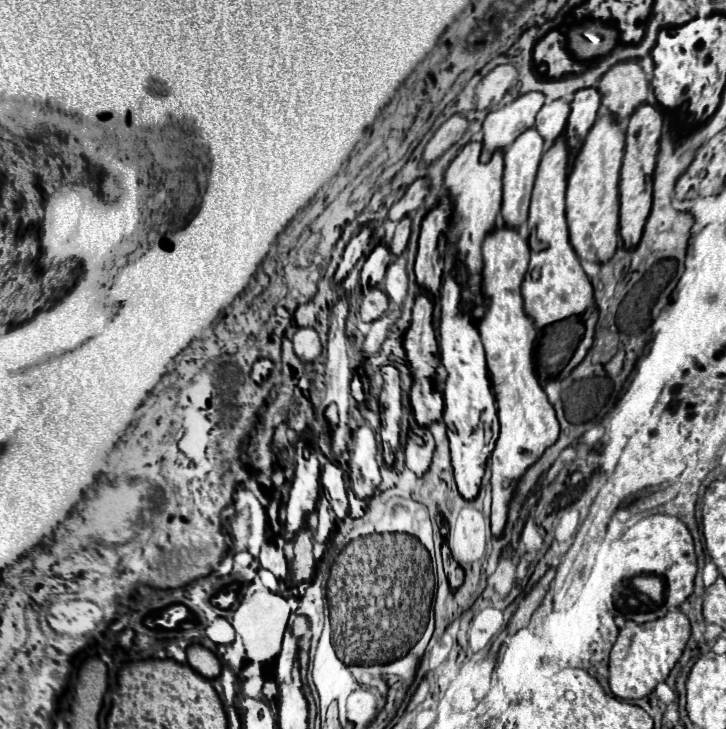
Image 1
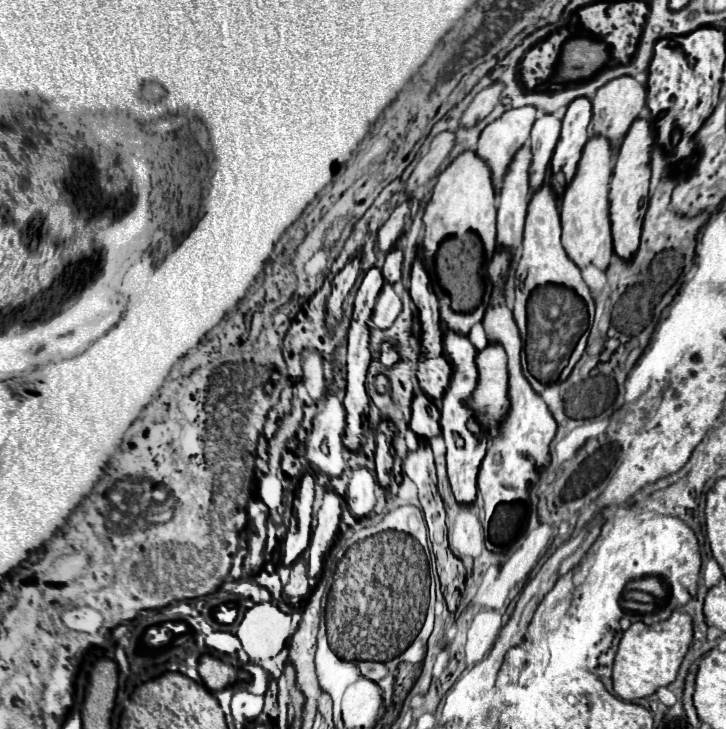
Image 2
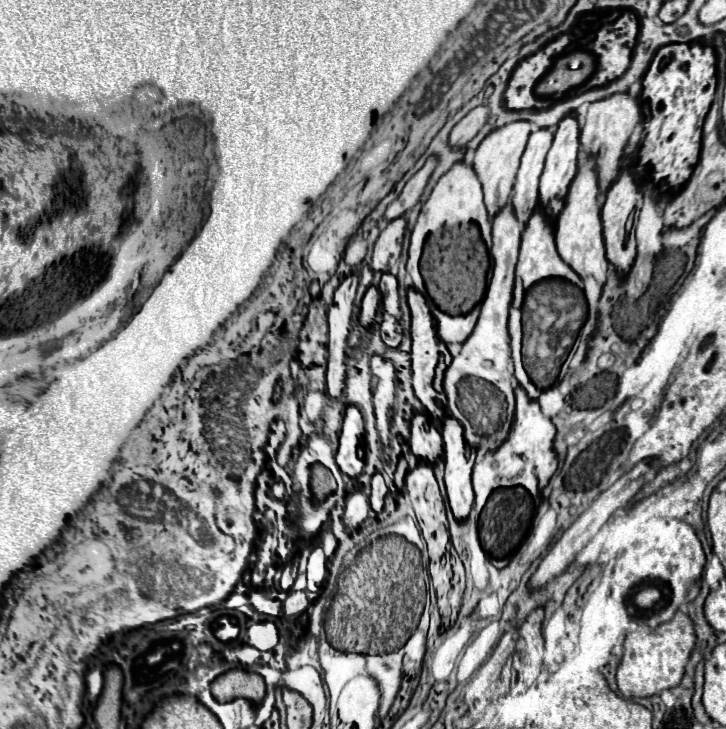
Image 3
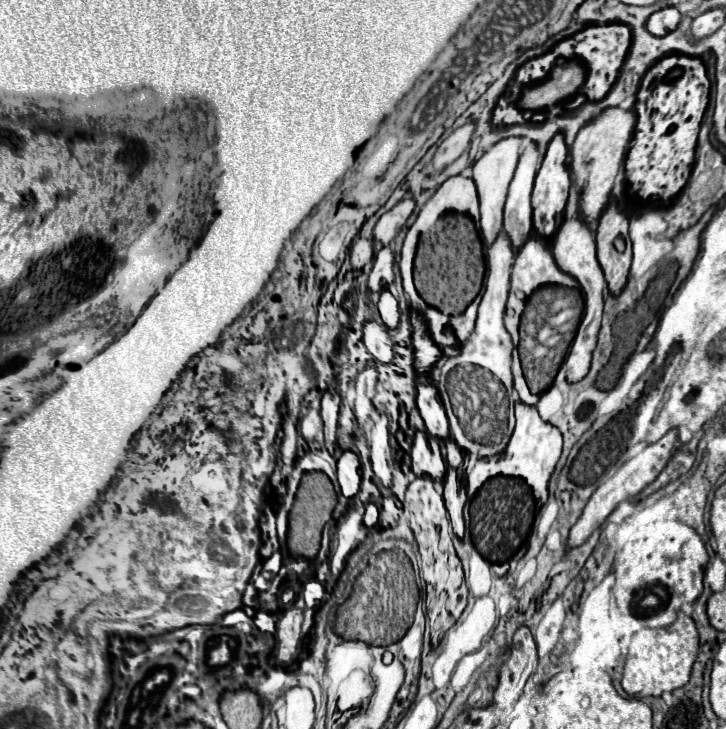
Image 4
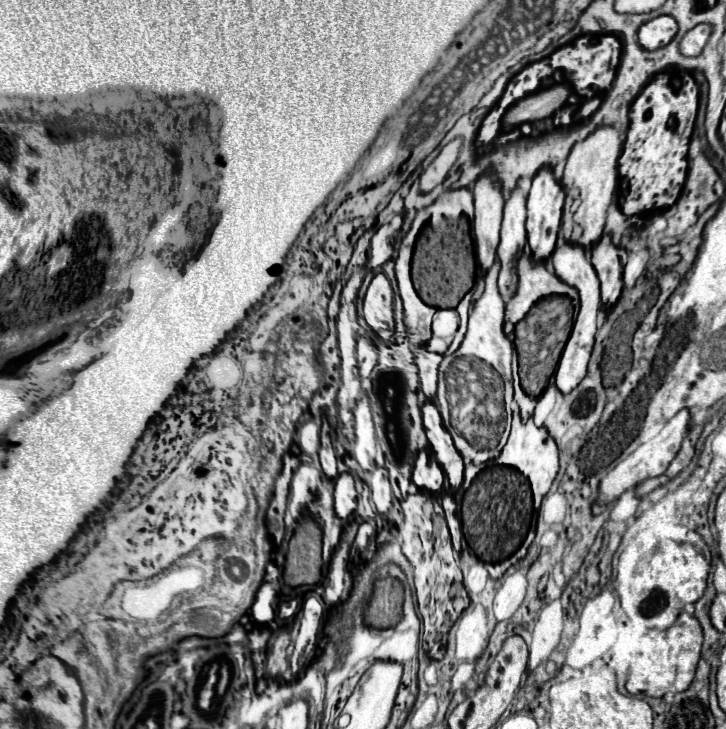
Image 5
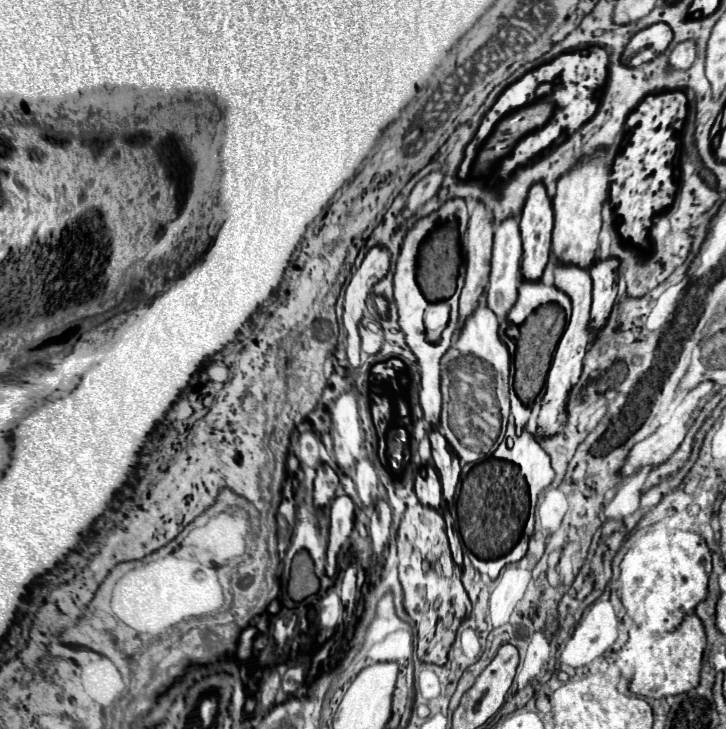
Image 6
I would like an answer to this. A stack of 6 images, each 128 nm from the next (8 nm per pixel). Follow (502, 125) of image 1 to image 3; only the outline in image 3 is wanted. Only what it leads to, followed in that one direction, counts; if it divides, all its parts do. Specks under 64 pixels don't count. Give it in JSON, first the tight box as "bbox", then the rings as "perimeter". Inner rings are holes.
{"bbox":[472,122,532,218],"perimeter":[[[512,122],[512,124],[506,124],[498,130],[490,132],[476,150],[472,166],[474,166],[474,172],[480,180],[480,184],[482,184],[484,204],[486,204],[486,210],[488,210],[490,218],[494,218],[510,202],[512,186],[514,186],[514,180],[516,180],[520,158],[522,158],[522,152],[526,148],[530,132],[532,132],[530,122]]]}

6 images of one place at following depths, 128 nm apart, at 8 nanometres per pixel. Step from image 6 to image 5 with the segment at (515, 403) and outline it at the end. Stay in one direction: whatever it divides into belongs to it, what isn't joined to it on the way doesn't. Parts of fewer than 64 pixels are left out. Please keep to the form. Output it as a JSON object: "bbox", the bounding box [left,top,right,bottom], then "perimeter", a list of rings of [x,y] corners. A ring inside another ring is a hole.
{"bbox":[512,352,536,422],"perimeter":[[[515,352],[514,358],[512,360],[514,400],[516,400],[516,404],[520,406],[520,418],[522,418],[523,422],[526,422],[528,418],[532,416],[532,412],[534,412],[534,406],[536,406],[536,400],[524,394],[524,390],[522,390],[520,384],[518,368],[519,368],[518,357],[517,357],[517,353]]]}

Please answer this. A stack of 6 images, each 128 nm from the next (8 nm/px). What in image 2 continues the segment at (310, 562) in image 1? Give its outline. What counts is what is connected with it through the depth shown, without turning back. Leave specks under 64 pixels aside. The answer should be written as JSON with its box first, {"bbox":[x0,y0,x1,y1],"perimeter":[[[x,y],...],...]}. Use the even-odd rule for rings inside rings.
{"bbox":[284,558,310,600],"perimeter":[[[302,558],[290,568],[290,580],[284,586],[284,594],[292,600],[300,600],[300,598],[306,598],[310,594],[310,582],[308,582],[306,564]]]}

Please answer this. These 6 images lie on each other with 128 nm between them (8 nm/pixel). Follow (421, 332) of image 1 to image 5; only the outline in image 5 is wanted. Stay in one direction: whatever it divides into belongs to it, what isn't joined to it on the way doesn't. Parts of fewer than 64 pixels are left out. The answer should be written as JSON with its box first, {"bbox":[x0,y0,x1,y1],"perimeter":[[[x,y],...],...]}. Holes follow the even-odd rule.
{"bbox":[412,450,444,498],"perimeter":[[[422,450],[418,454],[414,472],[412,472],[412,480],[422,492],[428,492],[440,498],[440,494],[444,492],[444,472],[440,464],[436,462],[436,458],[432,456],[432,450]]]}

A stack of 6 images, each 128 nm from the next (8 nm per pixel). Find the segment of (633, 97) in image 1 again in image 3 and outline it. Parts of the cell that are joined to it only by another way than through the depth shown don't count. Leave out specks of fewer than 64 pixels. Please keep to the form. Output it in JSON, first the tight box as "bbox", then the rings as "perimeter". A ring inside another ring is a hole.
{"bbox":[580,94,642,192],"perimeter":[[[614,94],[606,100],[592,102],[586,114],[584,128],[580,130],[580,146],[588,156],[596,160],[596,172],[600,180],[600,192],[606,192],[614,178],[620,174],[620,162],[624,154],[624,146],[634,130],[634,126],[642,120],[642,110],[638,106],[638,100],[632,98],[630,94]]]}

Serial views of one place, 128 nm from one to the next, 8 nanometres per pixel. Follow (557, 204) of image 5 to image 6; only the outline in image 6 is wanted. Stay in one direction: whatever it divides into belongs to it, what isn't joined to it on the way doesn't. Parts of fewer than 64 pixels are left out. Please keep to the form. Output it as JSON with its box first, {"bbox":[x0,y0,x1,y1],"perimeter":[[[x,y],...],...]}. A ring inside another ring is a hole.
{"bbox":[520,184,552,280],"perimeter":[[[542,184],[530,188],[528,200],[520,216],[520,236],[522,236],[522,276],[524,280],[540,280],[544,266],[550,256],[550,238],[552,238],[552,202],[546,196]]]}

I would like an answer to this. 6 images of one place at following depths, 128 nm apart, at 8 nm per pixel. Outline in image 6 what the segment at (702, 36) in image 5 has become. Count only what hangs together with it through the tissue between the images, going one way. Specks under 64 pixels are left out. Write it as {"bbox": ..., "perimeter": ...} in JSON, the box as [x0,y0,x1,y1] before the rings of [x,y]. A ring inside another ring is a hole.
{"bbox":[668,42,696,70],"perimeter":[[[680,42],[668,58],[668,70],[688,70],[694,60],[696,60],[696,44]]]}

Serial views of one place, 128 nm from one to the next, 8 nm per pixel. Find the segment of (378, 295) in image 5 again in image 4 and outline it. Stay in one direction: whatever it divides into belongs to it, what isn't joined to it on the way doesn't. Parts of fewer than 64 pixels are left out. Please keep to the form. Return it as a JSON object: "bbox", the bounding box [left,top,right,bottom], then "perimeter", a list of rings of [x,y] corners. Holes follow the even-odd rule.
{"bbox":[364,248,394,364],"perimeter":[[[380,248],[376,252],[376,258],[374,258],[374,268],[370,272],[370,278],[368,278],[368,292],[370,294],[380,294],[386,286],[390,286],[394,282],[394,272],[392,272],[392,266],[394,266],[394,256],[388,248]],[[368,320],[364,324],[364,344],[376,362],[384,362],[384,364],[392,362],[394,342],[390,338],[390,330],[386,328],[386,324],[376,322],[376,320]]]}

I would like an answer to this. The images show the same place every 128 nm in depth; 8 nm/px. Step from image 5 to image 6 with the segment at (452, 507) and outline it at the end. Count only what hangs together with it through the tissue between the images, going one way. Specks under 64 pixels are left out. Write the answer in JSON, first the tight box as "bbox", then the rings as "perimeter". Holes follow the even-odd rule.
{"bbox":[444,510,463,567],"perimeter":[[[444,510],[444,520],[446,523],[446,534],[449,540],[449,546],[454,562],[462,567],[463,565],[463,545],[461,538],[455,527],[455,520],[450,516],[450,512]]]}

